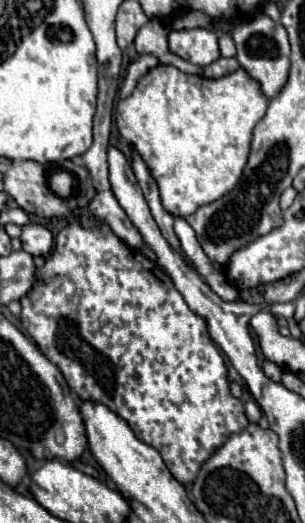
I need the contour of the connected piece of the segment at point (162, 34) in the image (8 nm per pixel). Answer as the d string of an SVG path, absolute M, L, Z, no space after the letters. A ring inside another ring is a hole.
M150 19L136 35L134 39L134 47L140 55L154 55L158 57L162 63L172 63L174 67L178 67L182 73L188 75L202 75L202 69L180 59L178 55L174 55L168 47L168 29L158 21L158 19Z

